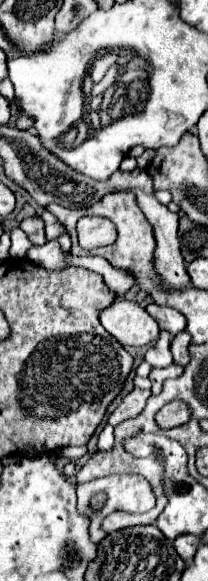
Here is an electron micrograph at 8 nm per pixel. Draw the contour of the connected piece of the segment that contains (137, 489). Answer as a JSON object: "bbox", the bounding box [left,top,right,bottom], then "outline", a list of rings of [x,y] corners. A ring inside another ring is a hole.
{"bbox":[78,476,154,542],"outline":[[[104,476],[96,478],[92,482],[80,484],[78,486],[78,508],[88,510],[90,498],[96,492],[106,492],[108,494],[108,504],[94,514],[92,524],[90,524],[90,536],[92,542],[100,542],[106,538],[106,532],[102,530],[102,520],[112,514],[112,512],[146,512],[154,506],[154,494],[148,488],[148,482],[142,476]]]}

